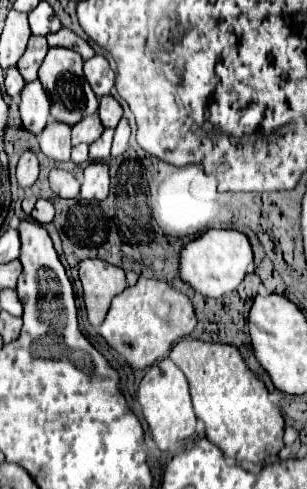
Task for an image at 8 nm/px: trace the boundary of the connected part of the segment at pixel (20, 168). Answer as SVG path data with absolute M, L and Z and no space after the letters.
M27 150L27 152L21 156L19 164L17 164L17 182L19 182L19 186L21 186L23 190L27 190L27 188L31 188L31 186L35 184L37 176L39 176L37 156L35 156L31 150Z

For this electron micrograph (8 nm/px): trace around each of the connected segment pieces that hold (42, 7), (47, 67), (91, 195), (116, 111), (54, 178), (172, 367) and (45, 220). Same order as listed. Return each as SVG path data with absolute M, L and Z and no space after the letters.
M39 2L39 6L29 14L29 26L33 34L47 36L51 32L57 32L61 28L61 22L47 2Z
M49 48L41 68L39 68L39 80L49 94L51 100L51 116L55 120L61 120L65 124L77 124L83 116L97 112L97 96L91 92L91 86L87 84L83 76L83 58L69 50L69 48Z
M91 162L85 168L81 198L87 200L103 200L109 194L109 168L105 162Z
M107 94L99 100L99 116L101 116L103 126L115 128L123 116L123 108L111 94Z
M53 168L49 172L49 184L51 184L51 190L61 196L61 198L77 198L79 196L79 182L77 178L67 172L67 170L61 170L61 168Z
M163 358L151 366L151 370L143 376L139 384L137 398L141 404L141 412L149 424L151 438L155 440L159 450L169 450L173 444L195 434L197 416L193 412L189 384L185 374L177 368L177 364L171 358Z
M37 200L35 210L31 212L31 216L39 224L49 224L55 218L55 208L53 208L53 204L49 200Z

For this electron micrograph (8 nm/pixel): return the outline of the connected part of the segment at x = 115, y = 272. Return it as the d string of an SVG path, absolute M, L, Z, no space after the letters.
M83 260L79 264L79 280L83 284L89 324L101 326L113 296L127 288L125 272L105 260Z

